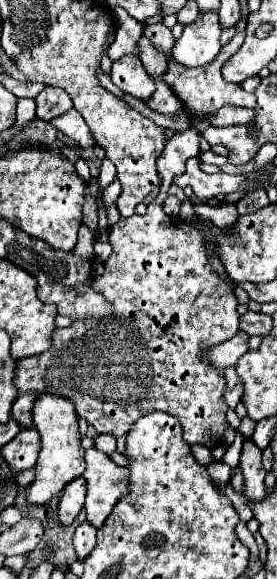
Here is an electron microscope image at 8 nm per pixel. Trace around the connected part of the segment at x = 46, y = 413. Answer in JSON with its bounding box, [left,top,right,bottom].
[28,394,84,504]

